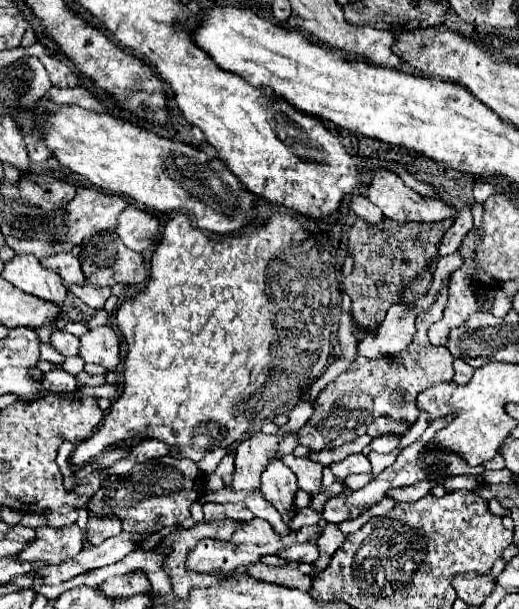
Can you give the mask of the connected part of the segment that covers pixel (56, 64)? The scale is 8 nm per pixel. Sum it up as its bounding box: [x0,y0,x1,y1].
[24,42,80,88]

